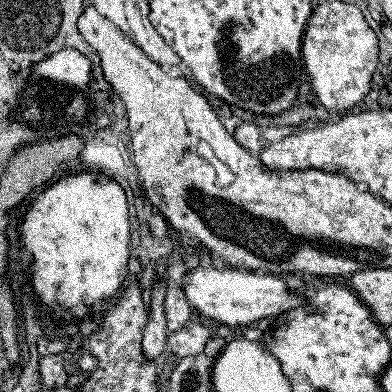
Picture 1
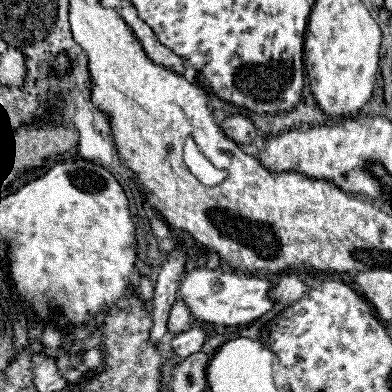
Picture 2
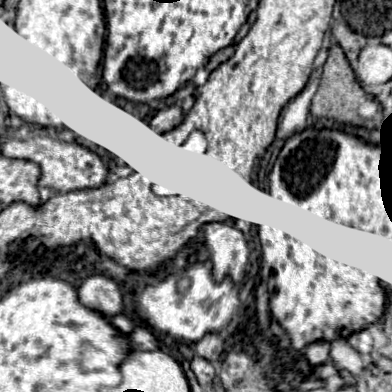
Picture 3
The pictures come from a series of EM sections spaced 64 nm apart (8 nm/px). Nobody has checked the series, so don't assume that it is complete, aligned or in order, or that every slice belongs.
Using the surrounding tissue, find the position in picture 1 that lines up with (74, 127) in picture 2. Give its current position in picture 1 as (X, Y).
(80, 125)

